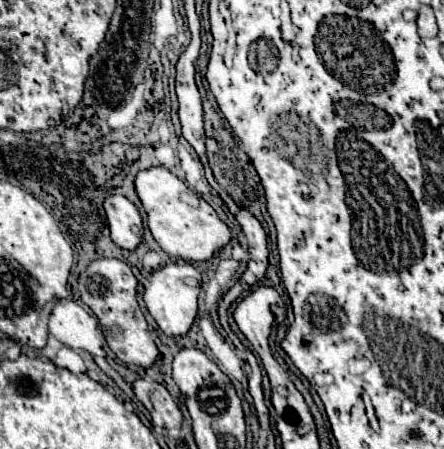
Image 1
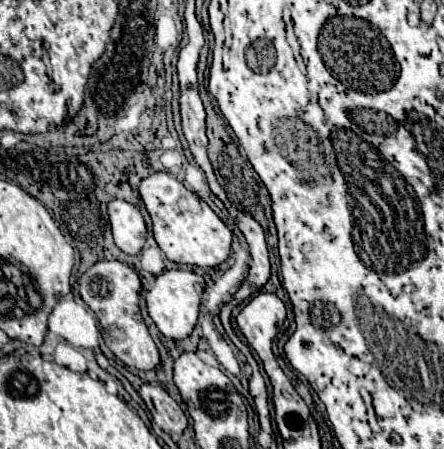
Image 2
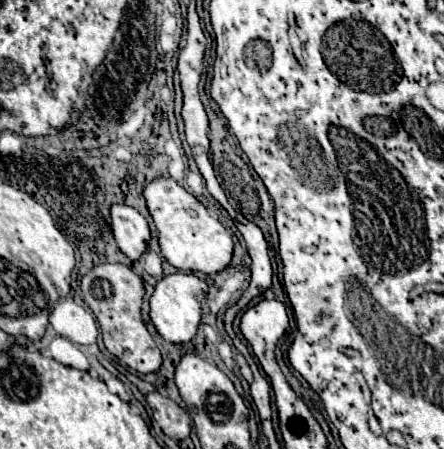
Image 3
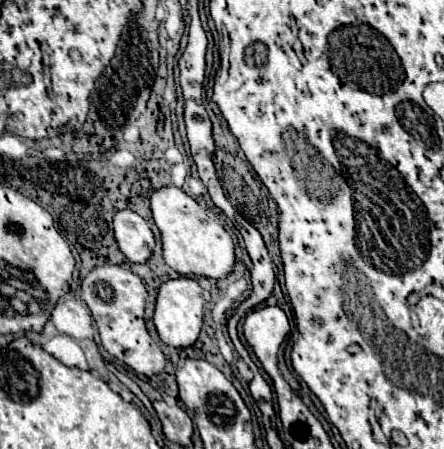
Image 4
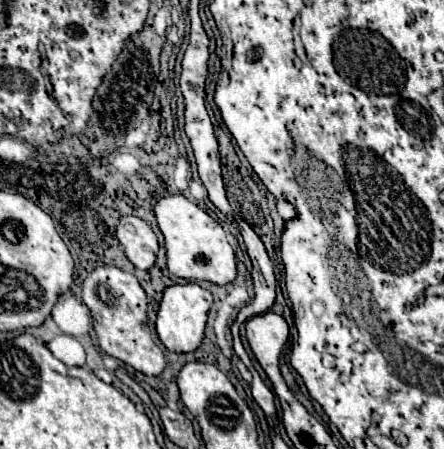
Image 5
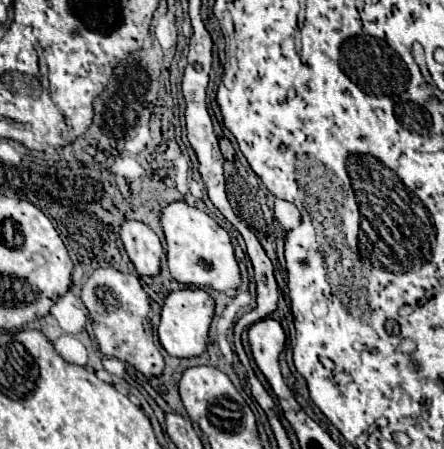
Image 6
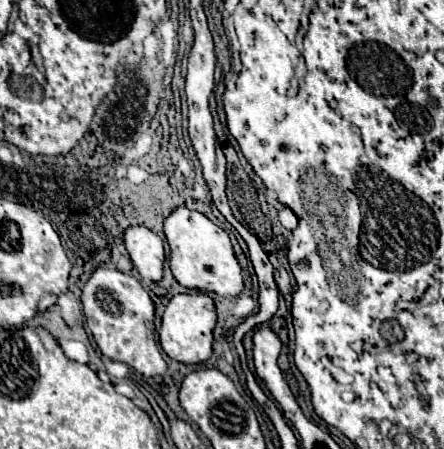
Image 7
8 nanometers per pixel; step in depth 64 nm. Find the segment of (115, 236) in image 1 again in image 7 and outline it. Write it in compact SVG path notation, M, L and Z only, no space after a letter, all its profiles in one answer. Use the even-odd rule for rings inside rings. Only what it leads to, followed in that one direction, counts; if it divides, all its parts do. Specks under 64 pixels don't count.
M130 226L124 232L124 244L138 274L146 280L158 282L162 278L164 262L162 240L146 226Z

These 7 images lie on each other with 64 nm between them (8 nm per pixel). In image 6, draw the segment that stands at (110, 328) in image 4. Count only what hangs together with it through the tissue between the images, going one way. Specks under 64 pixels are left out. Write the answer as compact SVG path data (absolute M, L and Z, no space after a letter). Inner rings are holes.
M98 268L82 286L82 300L90 312L92 330L100 352L128 362L144 376L160 376L164 370L164 358L154 344L148 310L150 300L134 274L124 274L116 268Z

